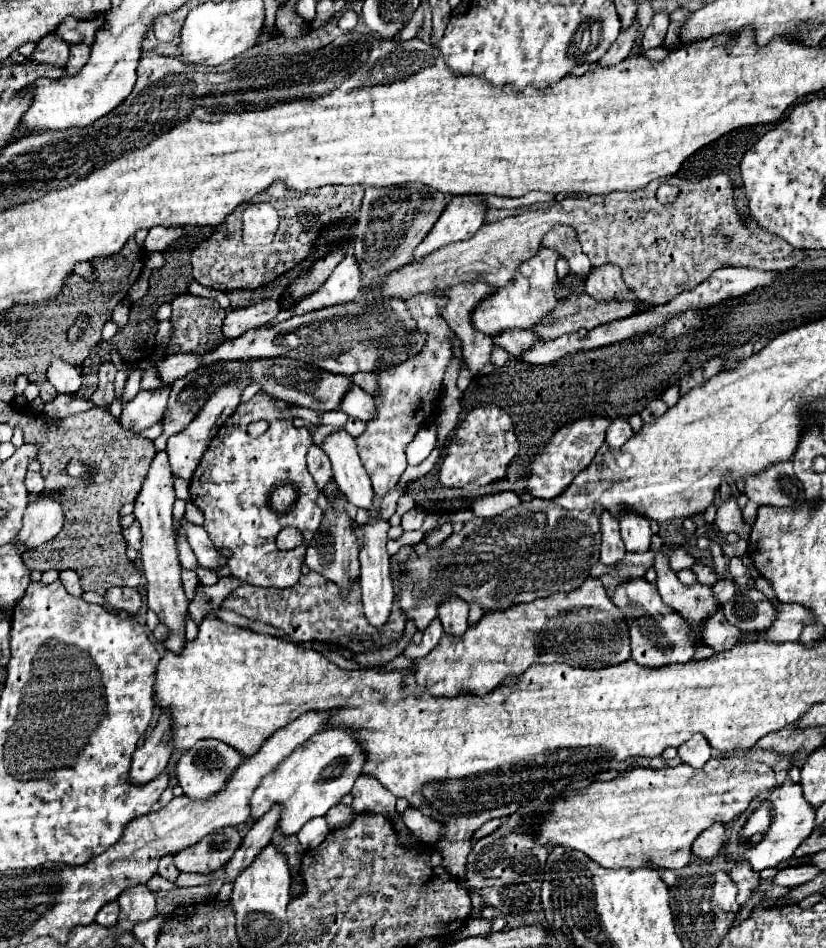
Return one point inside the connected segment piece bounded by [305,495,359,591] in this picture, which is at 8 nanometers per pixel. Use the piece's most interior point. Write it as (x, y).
(334, 553)

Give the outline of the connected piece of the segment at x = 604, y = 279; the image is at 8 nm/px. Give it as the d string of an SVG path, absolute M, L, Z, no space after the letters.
M617 265L595 267L585 281L585 291L597 301L637 301L635 293L627 289Z

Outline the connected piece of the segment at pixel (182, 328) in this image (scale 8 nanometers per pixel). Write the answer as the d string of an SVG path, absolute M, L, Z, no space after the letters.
M179 295L171 301L171 307L173 307L173 317L171 317L173 337L167 353L211 353L215 345L221 345L221 341L225 341L221 329L225 319L225 309L221 309L217 301L195 295Z

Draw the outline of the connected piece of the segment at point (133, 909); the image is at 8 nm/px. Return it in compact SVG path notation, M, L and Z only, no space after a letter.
M147 885L125 889L117 901L121 905L121 913L115 929L119 931L131 931L133 925L157 915L157 897Z

